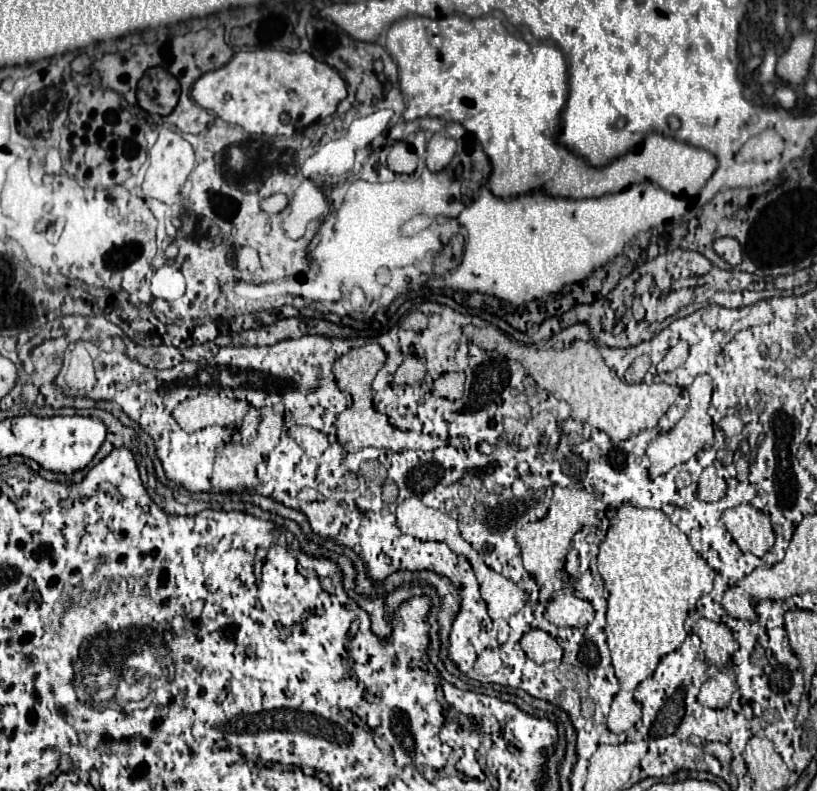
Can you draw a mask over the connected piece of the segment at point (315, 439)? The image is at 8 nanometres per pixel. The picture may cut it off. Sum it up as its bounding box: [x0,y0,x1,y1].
[290,426,328,456]

